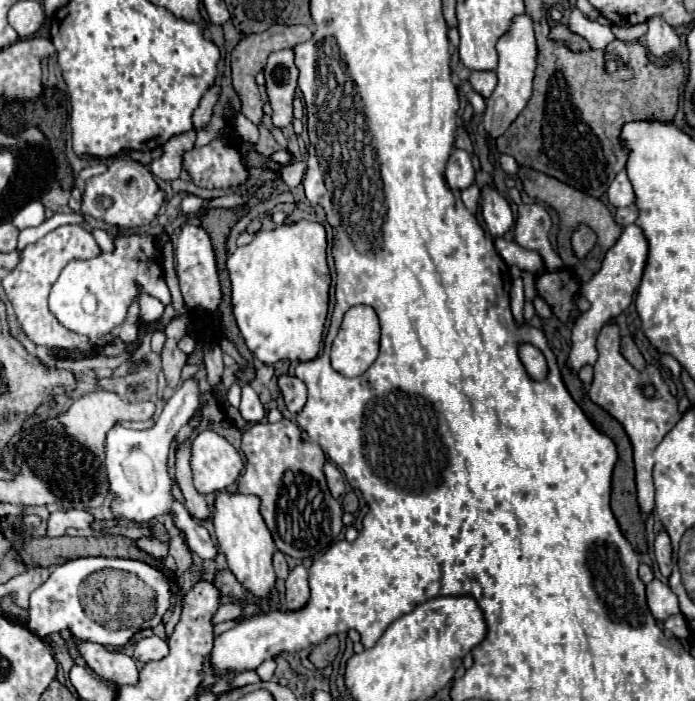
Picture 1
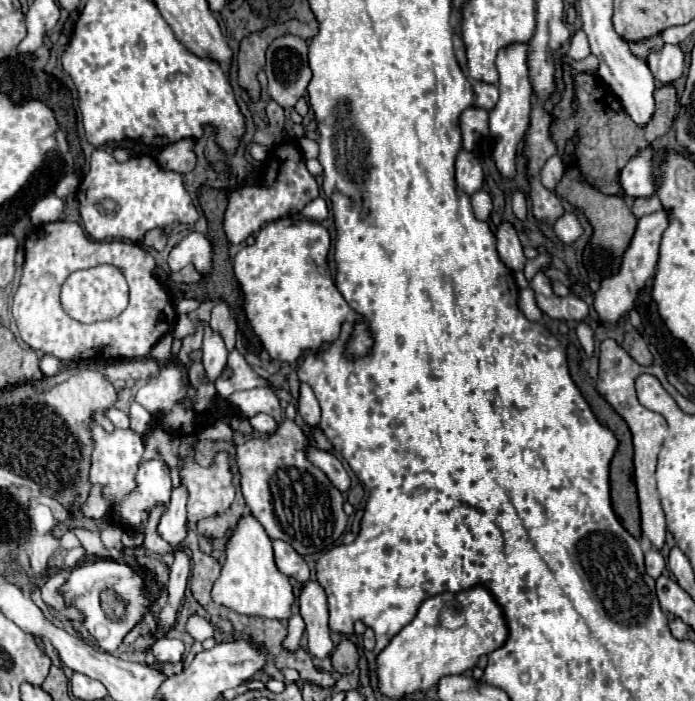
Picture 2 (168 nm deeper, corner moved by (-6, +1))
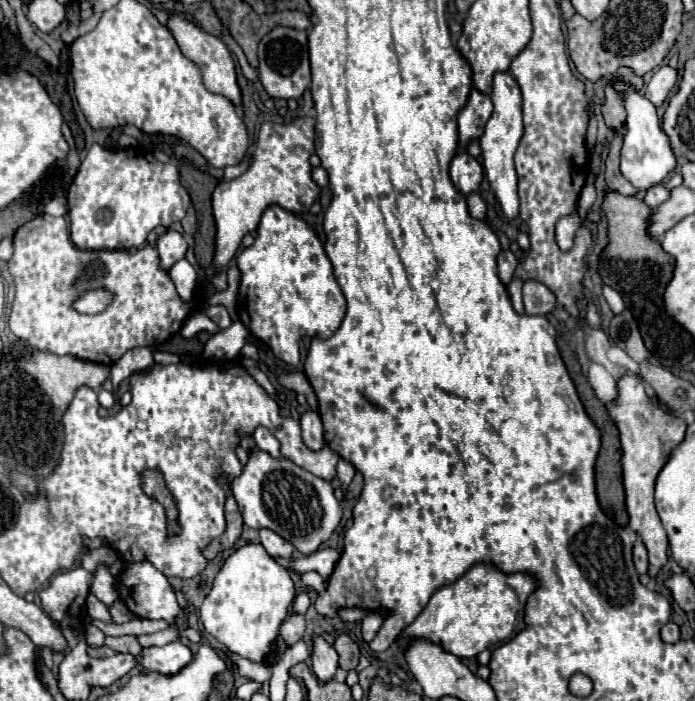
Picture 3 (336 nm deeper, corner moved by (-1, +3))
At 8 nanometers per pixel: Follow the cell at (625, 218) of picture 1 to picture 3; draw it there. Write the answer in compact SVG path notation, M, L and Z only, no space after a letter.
M657 184L657 186L653 186L653 188L649 188L649 190L645 192L643 202L645 202L649 208L655 208L655 206L659 206L661 202L665 202L667 198L669 198L667 188L661 186L661 184Z

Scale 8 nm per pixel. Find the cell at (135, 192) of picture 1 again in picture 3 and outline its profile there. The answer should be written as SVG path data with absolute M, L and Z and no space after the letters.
M93 144L81 162L69 192L69 220L71 220L71 240L81 250L127 250L145 244L147 234L155 226L171 226L173 222L183 220L191 198L187 190L181 186L179 170L173 162L159 162L151 152L141 148L127 150L105 150L99 144Z

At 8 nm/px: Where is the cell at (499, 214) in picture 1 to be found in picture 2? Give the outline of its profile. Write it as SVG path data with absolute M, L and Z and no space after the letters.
M502 222L498 226L496 232L498 238L498 254L502 258L502 262L510 268L510 270L522 270L526 264L526 258L522 254L522 244L516 236L516 230L510 222Z

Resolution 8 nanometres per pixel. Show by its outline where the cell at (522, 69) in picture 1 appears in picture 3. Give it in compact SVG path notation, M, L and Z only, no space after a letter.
M497 72L493 76L493 92L491 92L491 100L493 100L493 114L489 118L489 122L485 124L485 130L479 138L481 142L481 150L483 150L483 170L487 174L487 180L491 184L491 188L495 190L495 196L505 212L507 218L515 218L519 214L519 198L517 198L517 174L515 174L515 166L513 166L513 154L519 146L521 134L523 134L523 116L521 116L521 90L517 80L513 78L513 74L507 72Z

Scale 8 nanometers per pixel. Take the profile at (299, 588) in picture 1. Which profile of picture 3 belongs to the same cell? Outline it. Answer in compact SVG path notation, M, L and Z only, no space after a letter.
M313 634L313 672L319 680L327 682L333 678L335 670L337 670L337 652L331 644L327 644L327 640L323 638L323 634Z

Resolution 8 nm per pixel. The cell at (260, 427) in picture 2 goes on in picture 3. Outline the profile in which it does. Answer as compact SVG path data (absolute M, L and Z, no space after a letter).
M259 426L259 428L253 432L253 438L255 438L257 448L273 454L275 458L281 456L281 454L279 454L279 442L277 442L277 438L275 438L265 426Z

